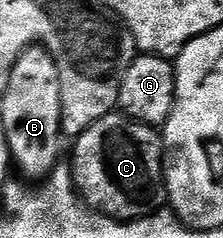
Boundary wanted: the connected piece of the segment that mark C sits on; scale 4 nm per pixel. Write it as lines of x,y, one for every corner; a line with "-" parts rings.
116,110
93,122
89,130
74,137
75,149
71,152
69,167
71,176
75,179
75,191
79,199
103,216
111,220
142,220
144,216
154,216
159,208
168,203
167,178
165,175
165,153
163,150
163,137
150,124
143,124
131,116
124,116

